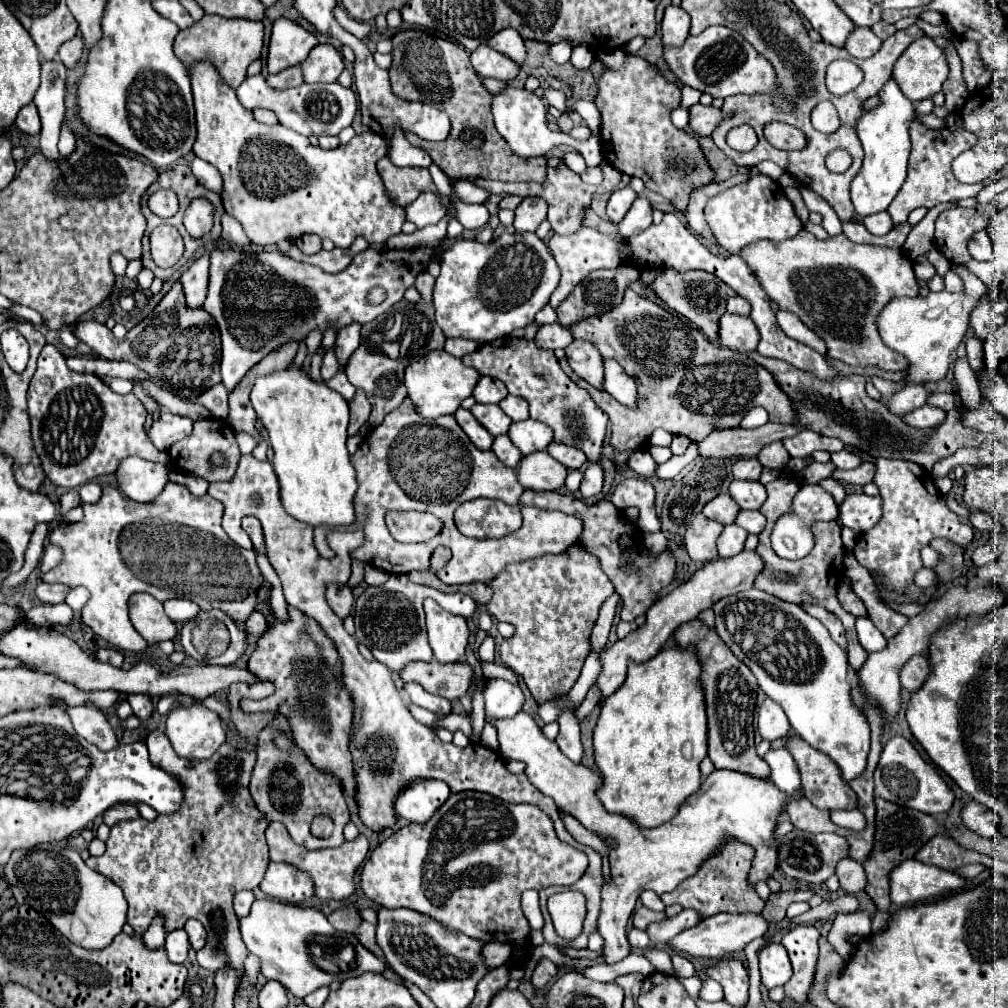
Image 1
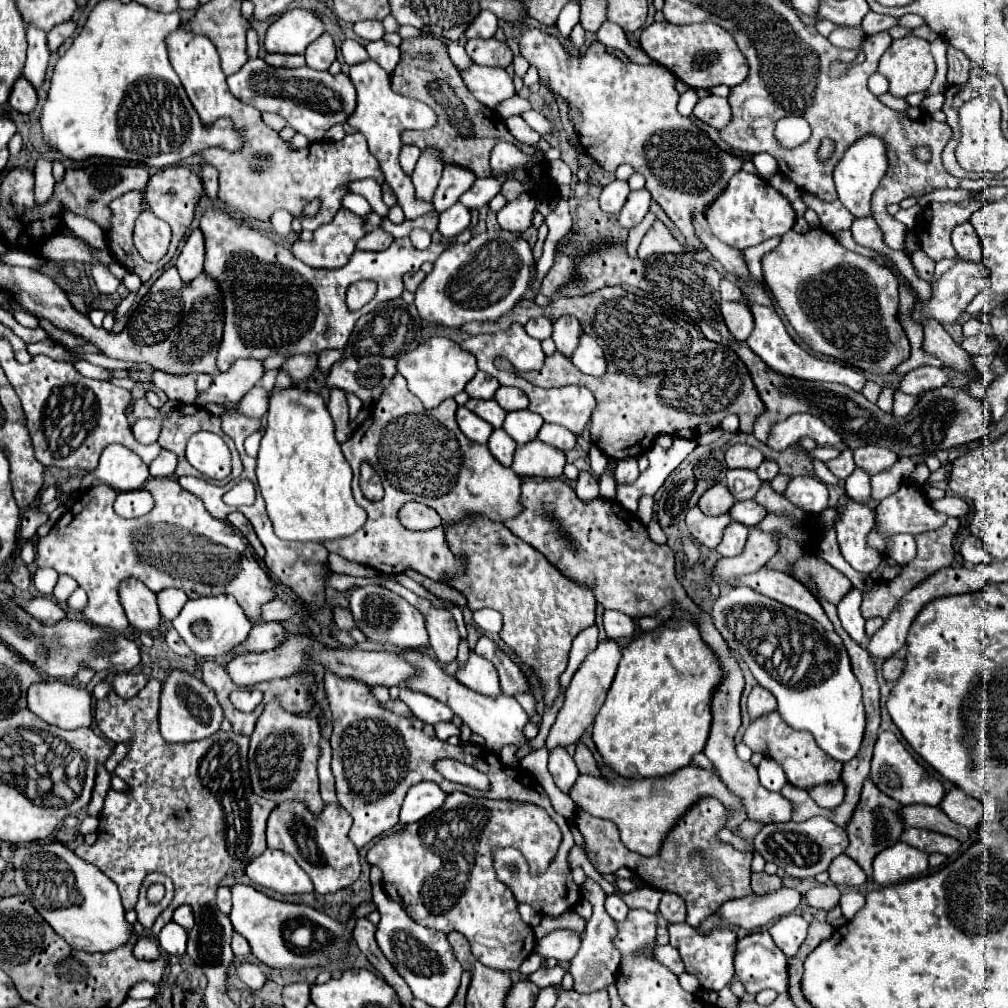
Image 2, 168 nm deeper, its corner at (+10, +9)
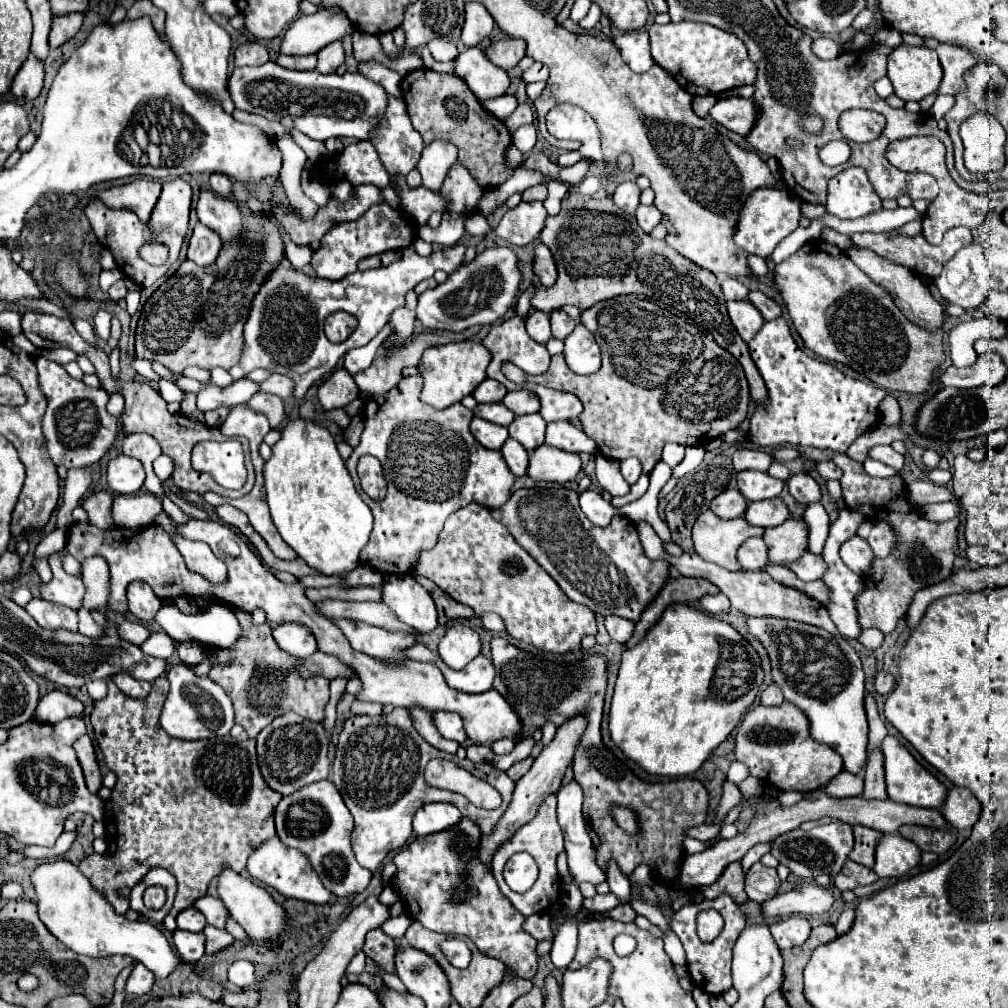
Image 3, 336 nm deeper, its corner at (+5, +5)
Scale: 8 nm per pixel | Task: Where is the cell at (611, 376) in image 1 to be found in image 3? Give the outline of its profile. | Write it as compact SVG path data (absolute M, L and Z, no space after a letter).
M581 323L567 337L563 353L569 369L575 371L577 375L591 375L599 371L599 365L601 365L599 345L595 343L593 333L587 331Z

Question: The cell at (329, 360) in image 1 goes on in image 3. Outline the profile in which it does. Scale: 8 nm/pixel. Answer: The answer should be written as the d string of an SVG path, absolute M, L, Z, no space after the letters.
M273 373L267 381L261 383L261 391L275 393L281 399L291 399L293 397L293 389L295 389L295 383L291 381L291 377L279 375L279 373Z

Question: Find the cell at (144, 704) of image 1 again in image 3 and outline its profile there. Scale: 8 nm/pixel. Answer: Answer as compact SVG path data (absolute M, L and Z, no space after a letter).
M119 673L113 677L115 685L127 695L127 697L133 697L133 699L143 699L147 697L147 693L151 691L151 683L149 681L137 681L133 677L129 677L127 673Z

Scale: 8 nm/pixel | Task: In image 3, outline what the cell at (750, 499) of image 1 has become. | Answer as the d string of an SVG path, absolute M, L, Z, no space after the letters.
M761 471L737 473L737 489L749 503L779 497L783 485L785 483L781 479L773 479L769 473L761 473Z

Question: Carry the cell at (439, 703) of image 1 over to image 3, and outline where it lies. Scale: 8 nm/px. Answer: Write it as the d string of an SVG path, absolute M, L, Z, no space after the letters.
M433 711L433 721L435 721L435 727L439 727L439 733L445 739L453 739L461 745L467 741L467 735L463 731L463 723L461 723L459 715L447 713L447 711Z

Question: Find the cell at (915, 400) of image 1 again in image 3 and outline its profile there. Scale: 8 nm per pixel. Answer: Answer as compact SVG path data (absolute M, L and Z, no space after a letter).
M991 351L981 355L971 367L945 369L945 373L941 373L939 377L939 383L945 387L959 387L959 389L991 387L991 385L999 385L1005 379L1005 375L1007 375L1007 367L1003 359Z

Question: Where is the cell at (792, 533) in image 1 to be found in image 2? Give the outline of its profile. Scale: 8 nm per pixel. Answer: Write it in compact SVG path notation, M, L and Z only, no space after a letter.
M794 477L788 483L786 499L808 513L820 515L828 507L828 489L818 477Z

